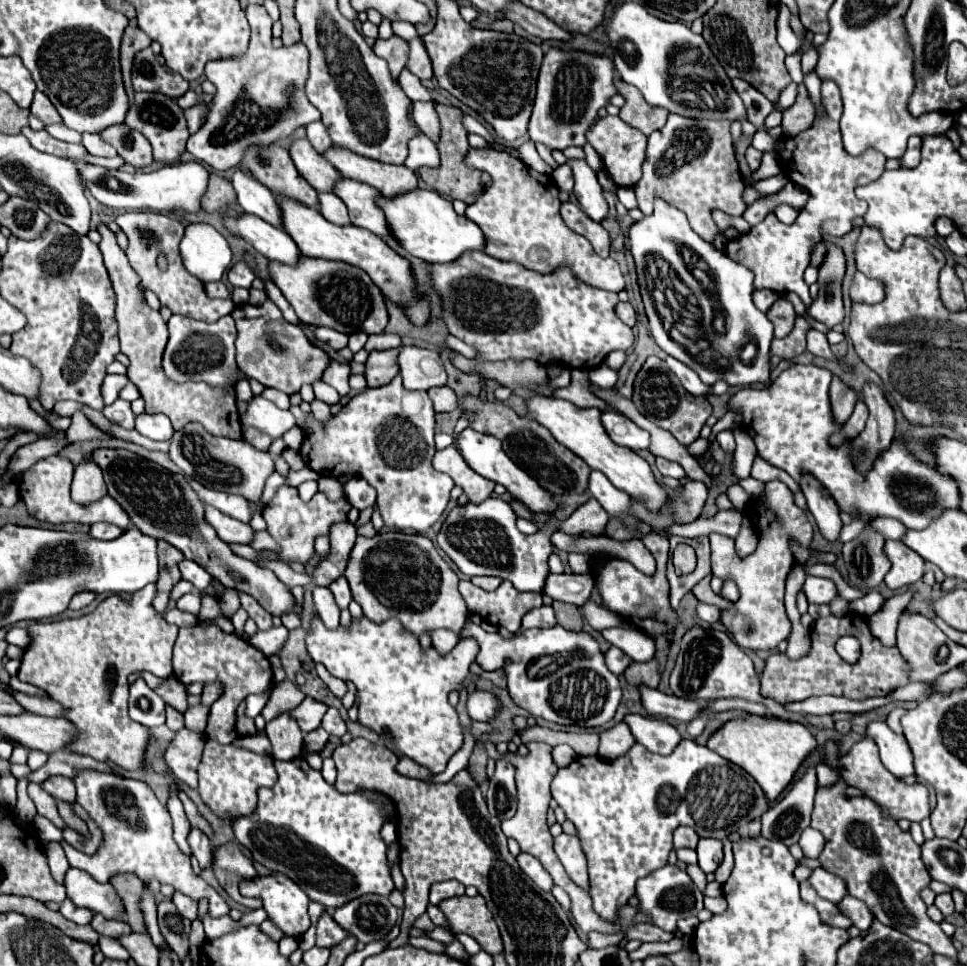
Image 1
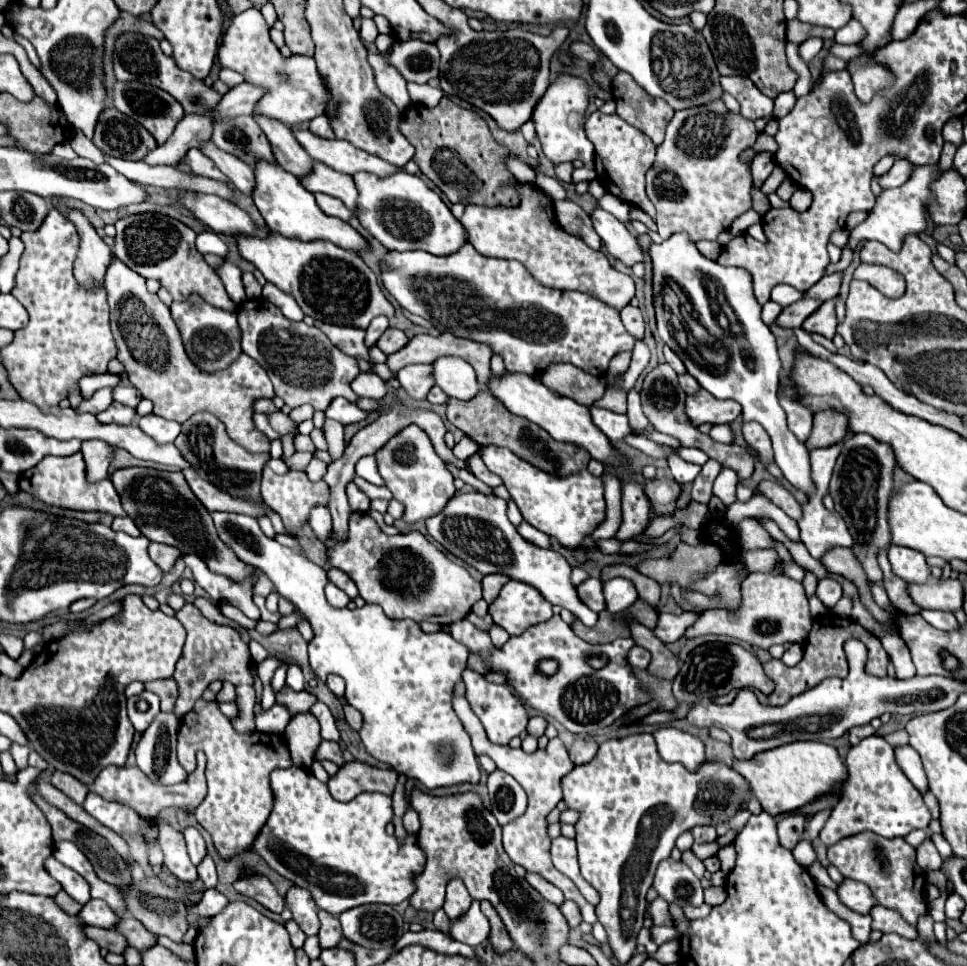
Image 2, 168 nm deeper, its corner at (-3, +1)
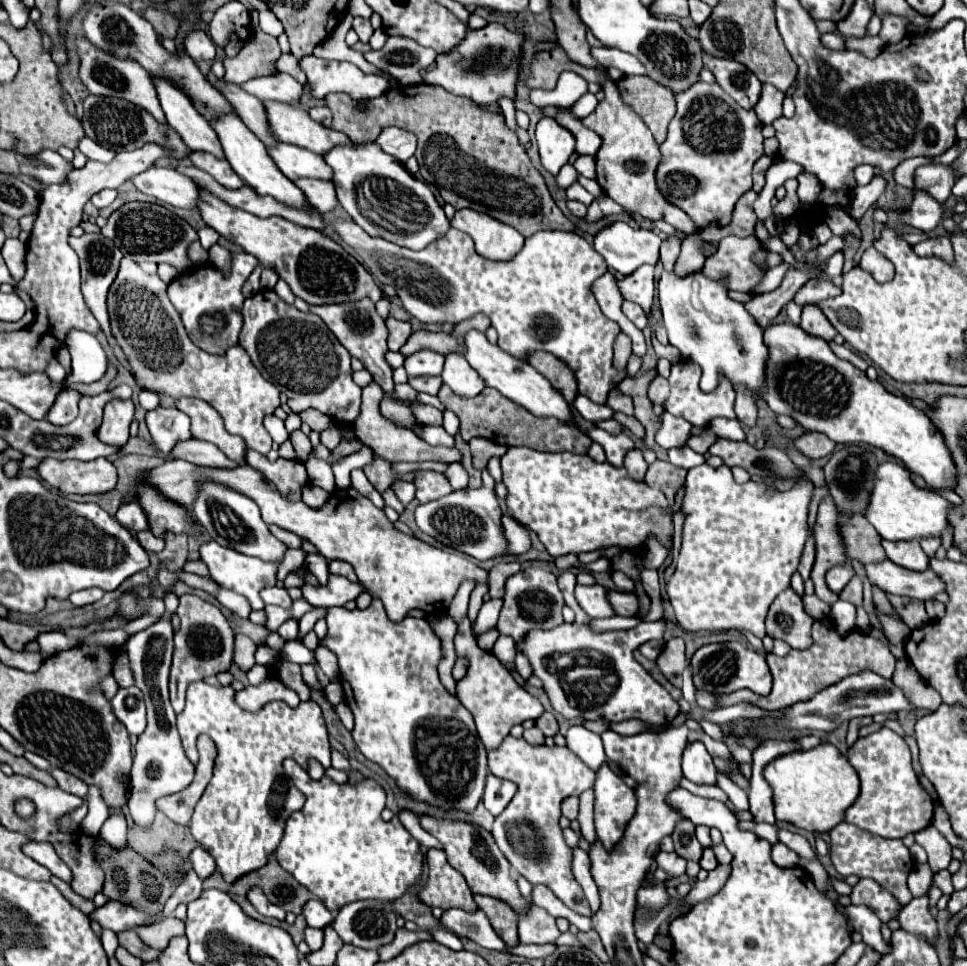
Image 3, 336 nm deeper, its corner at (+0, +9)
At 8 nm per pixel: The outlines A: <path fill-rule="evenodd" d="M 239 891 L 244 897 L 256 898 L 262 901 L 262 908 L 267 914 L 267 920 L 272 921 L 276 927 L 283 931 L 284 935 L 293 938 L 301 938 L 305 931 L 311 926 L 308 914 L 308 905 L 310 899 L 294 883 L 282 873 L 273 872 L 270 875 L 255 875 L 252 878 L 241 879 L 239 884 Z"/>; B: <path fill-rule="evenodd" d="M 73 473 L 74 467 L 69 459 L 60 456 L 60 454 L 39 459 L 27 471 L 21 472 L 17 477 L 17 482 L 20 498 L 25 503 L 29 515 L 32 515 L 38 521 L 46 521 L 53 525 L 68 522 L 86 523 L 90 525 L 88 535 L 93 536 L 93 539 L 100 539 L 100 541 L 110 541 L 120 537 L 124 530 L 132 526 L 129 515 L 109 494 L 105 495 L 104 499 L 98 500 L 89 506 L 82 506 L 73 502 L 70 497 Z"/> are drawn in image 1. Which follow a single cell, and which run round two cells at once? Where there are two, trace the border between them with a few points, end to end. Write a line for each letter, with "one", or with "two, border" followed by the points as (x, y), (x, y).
A: one
B: two, border (90, 525), (95, 522), (104, 521), (124, 529)

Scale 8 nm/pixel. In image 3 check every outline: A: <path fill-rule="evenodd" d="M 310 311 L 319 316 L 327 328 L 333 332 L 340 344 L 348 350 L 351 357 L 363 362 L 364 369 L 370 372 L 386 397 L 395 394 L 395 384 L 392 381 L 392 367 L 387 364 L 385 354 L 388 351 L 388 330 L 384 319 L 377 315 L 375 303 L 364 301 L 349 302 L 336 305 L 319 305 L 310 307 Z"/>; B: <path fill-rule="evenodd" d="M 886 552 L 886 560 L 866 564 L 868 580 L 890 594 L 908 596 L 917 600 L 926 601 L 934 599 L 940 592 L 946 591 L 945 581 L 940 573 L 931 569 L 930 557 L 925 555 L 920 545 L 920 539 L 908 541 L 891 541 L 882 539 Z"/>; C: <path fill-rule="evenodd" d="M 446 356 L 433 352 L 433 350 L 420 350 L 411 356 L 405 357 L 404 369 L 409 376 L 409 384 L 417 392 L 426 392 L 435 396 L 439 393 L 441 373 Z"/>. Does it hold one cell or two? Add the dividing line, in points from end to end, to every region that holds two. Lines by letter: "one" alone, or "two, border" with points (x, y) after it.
A: one
B: two, border (886, 559), (888, 558), (905, 568), (916, 571), (922, 571), (929, 567)
C: two, border (439, 375), (425, 374), (409, 379)

